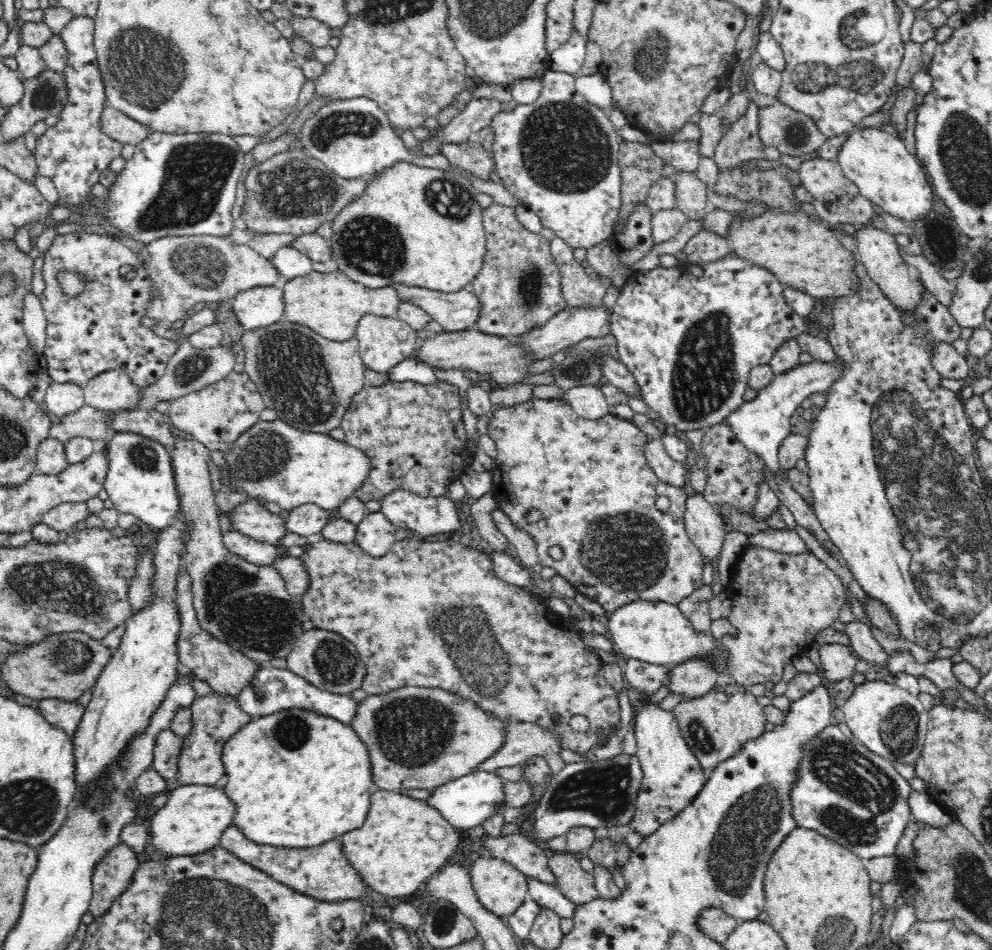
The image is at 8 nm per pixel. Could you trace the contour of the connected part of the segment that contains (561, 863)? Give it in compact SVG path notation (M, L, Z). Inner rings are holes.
M549 852L547 863L554 873L552 885L574 904L585 905L599 897L592 873L584 871L571 852Z

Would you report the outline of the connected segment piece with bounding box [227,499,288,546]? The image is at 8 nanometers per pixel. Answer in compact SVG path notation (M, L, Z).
M256 499L238 505L227 514L233 520L233 529L250 538L272 546L281 545L288 532L285 518L270 513Z

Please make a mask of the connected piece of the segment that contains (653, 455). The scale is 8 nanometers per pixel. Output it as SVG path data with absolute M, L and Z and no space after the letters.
M649 438L644 447L644 454L649 466L662 483L690 492L685 464L674 460L666 452L662 440Z

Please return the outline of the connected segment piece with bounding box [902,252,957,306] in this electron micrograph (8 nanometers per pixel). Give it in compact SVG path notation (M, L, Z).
M903 252L902 258L916 271L930 295L934 295L938 301L946 306L952 302L957 289L956 281L949 281L943 277L939 270L922 255L910 255Z

